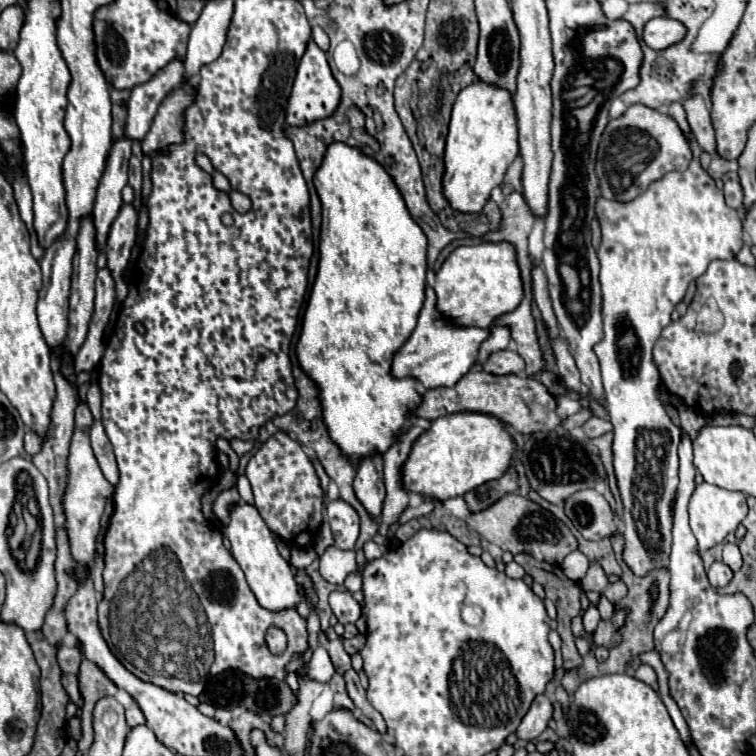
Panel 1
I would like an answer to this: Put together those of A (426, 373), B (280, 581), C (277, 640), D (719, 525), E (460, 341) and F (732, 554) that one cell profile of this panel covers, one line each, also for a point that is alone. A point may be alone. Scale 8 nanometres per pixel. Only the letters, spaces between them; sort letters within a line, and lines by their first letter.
A E
B
C
D
F

